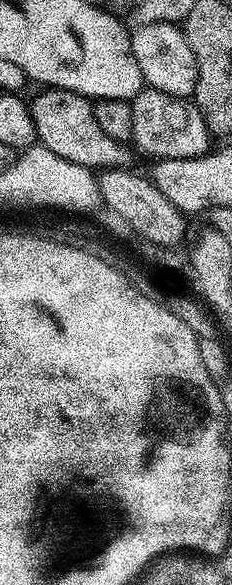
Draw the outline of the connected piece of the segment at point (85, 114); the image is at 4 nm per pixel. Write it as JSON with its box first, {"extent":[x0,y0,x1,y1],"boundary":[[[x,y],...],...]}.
{"extent":[31,88,130,170],"boundary":[[[62,88],[38,92],[41,93],[31,100],[31,111],[40,147],[59,154],[59,158],[67,158],[67,162],[82,164],[90,170],[124,168],[130,163],[129,152],[125,149],[128,147],[122,141],[111,138],[111,134],[103,134],[103,130],[99,130],[99,122],[95,122],[88,96]]]}

